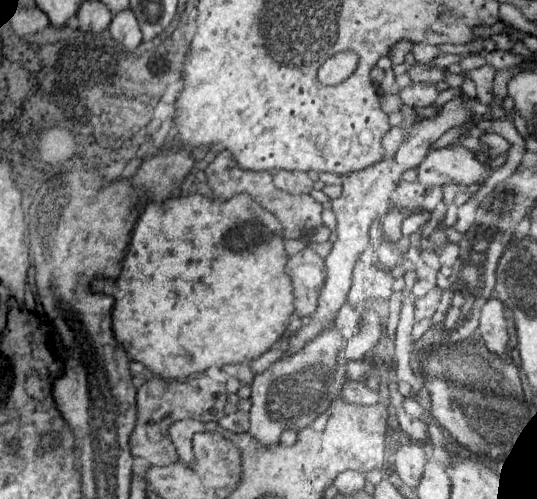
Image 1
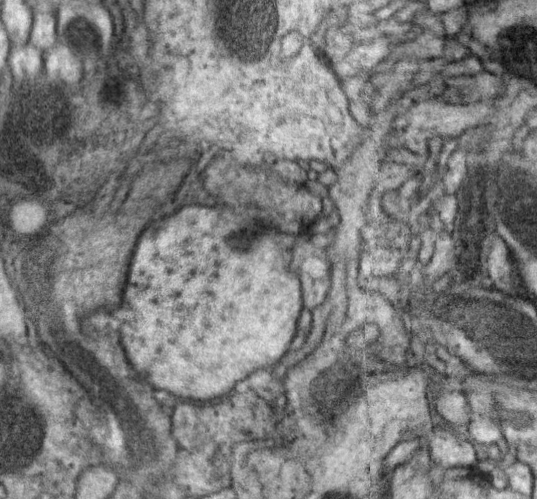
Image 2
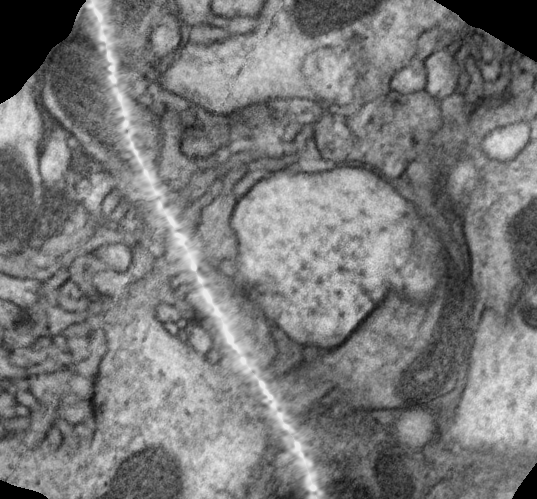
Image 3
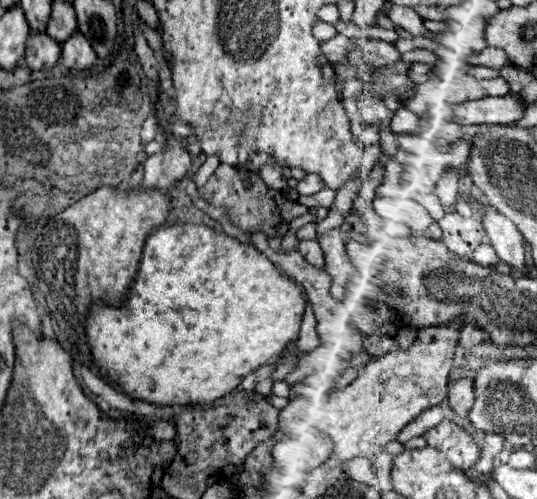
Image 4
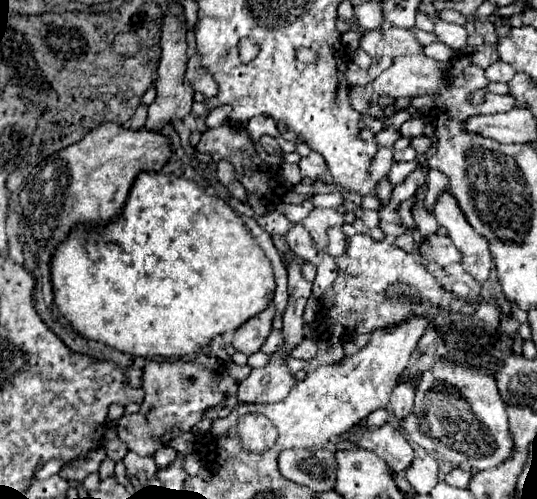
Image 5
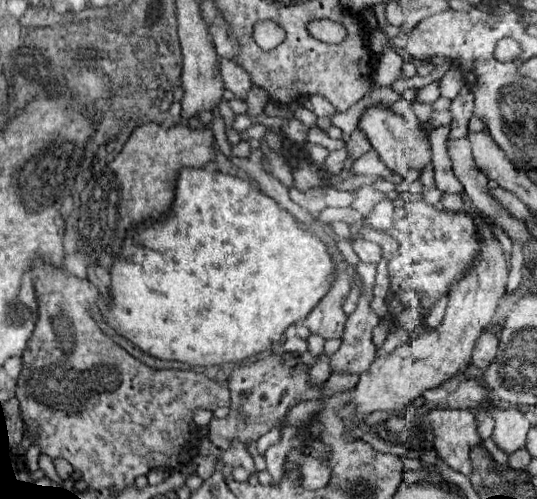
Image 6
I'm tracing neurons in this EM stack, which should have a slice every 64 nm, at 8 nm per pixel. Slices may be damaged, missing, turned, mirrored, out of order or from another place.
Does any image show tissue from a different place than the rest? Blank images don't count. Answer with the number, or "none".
none

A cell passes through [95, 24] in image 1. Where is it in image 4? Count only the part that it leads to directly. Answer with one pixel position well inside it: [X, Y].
[42, 54]

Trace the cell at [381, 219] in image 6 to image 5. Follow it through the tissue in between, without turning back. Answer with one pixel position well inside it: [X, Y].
[338, 245]

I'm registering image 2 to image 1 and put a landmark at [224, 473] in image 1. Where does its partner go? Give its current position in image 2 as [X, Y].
[281, 488]

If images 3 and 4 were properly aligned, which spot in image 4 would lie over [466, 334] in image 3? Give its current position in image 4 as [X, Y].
[46, 308]

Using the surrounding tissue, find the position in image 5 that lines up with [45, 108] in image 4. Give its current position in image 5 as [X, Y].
[55, 46]

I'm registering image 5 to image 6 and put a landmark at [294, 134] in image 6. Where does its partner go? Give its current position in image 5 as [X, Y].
[254, 144]

